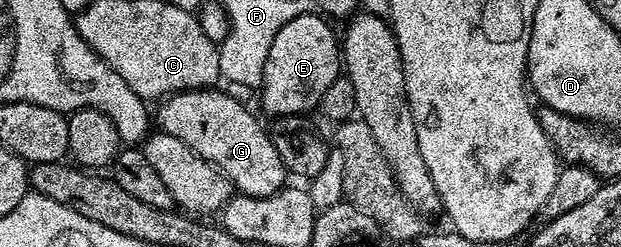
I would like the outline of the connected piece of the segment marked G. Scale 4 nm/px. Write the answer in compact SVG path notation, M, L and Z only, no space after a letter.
M219 87L190 89L184 93L172 93L171 96L162 98L158 105L158 128L164 133L173 135L173 139L181 139L181 143L185 143L185 147L189 147L197 155L201 155L201 159L205 159L210 165L216 165L242 196L272 197L273 194L278 193L288 184L287 168L281 159L281 155L277 155L277 147L273 147L270 132L237 98L222 93Z

